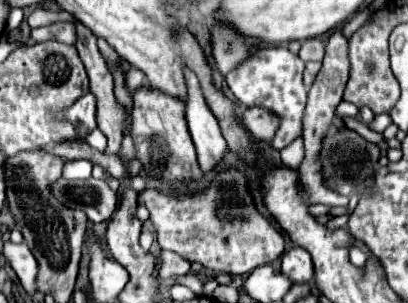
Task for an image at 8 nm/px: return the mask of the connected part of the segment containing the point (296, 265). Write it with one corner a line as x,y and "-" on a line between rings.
290,248
282,256
282,274
286,274
296,284
306,284
314,280
312,258
304,248

